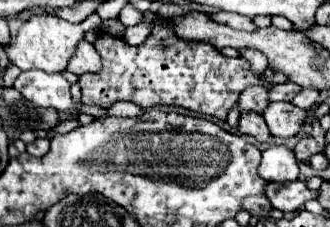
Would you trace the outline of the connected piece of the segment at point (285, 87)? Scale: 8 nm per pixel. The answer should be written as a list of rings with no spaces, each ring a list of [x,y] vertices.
[[[286,82],[286,84],[276,84],[272,90],[270,90],[270,100],[284,100],[284,102],[290,102],[292,96],[300,92],[300,86],[298,84],[292,84],[292,82]]]

